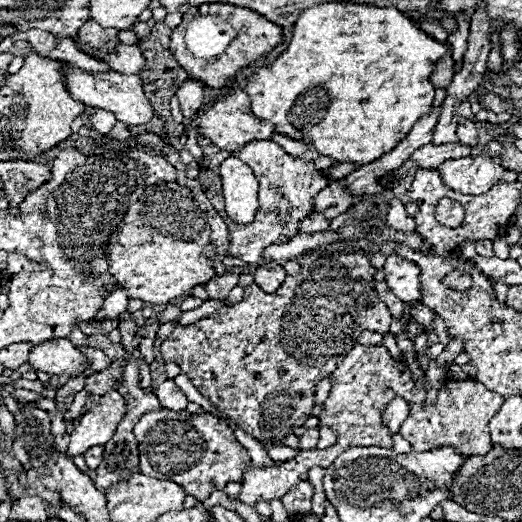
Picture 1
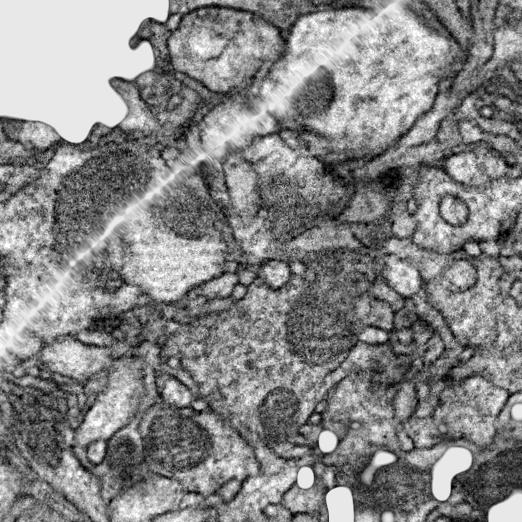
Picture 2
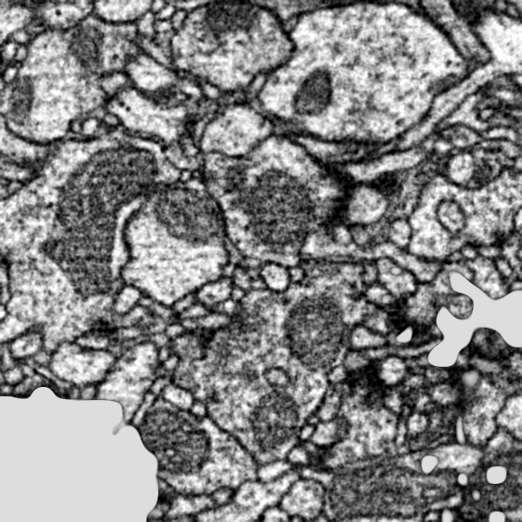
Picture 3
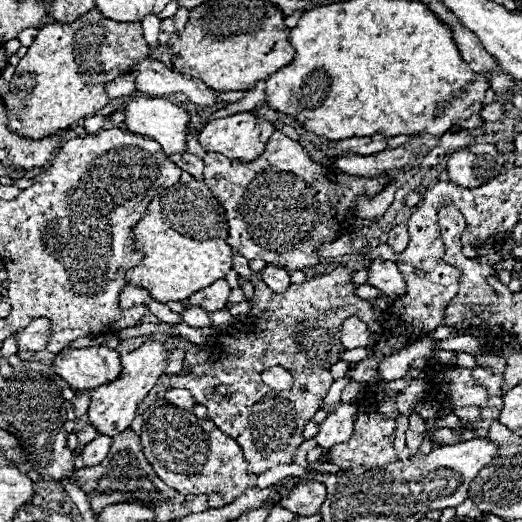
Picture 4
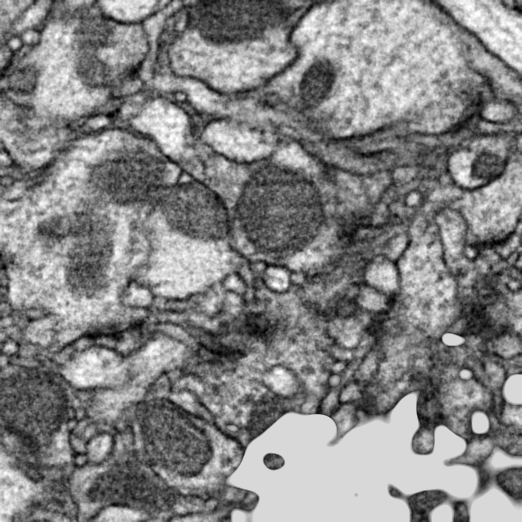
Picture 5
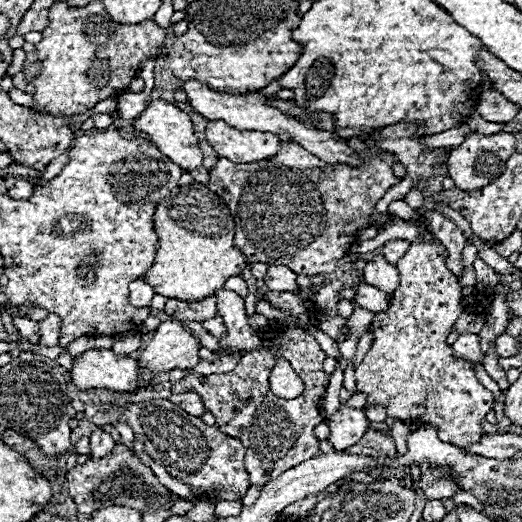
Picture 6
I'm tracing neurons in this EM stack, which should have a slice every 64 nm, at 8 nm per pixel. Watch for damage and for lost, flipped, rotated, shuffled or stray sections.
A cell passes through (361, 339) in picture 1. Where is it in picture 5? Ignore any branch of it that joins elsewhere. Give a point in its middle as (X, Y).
(346, 331)

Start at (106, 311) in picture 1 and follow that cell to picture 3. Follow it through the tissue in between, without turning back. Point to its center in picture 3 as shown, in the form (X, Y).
(128, 299)

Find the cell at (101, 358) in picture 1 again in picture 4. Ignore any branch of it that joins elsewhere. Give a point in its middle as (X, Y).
(113, 408)

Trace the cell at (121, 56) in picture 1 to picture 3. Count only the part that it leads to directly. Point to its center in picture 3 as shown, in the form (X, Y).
(149, 76)

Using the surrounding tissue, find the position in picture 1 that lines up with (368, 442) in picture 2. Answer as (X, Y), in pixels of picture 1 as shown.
(365, 445)

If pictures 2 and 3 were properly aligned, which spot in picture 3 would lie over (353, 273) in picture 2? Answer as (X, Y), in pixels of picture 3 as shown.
(350, 276)

